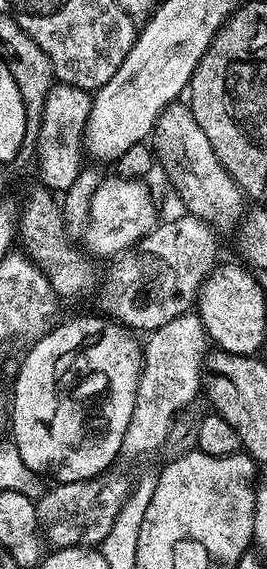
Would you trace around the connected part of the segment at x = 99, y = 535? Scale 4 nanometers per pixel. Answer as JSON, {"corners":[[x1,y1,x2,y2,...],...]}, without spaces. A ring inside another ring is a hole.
{"corners":[[107,470,99,476,87,476,85,480,55,483,47,487,46,493,36,501,38,524,47,541,54,548,93,548,108,536,116,516,132,491,132,483,122,472]]}

